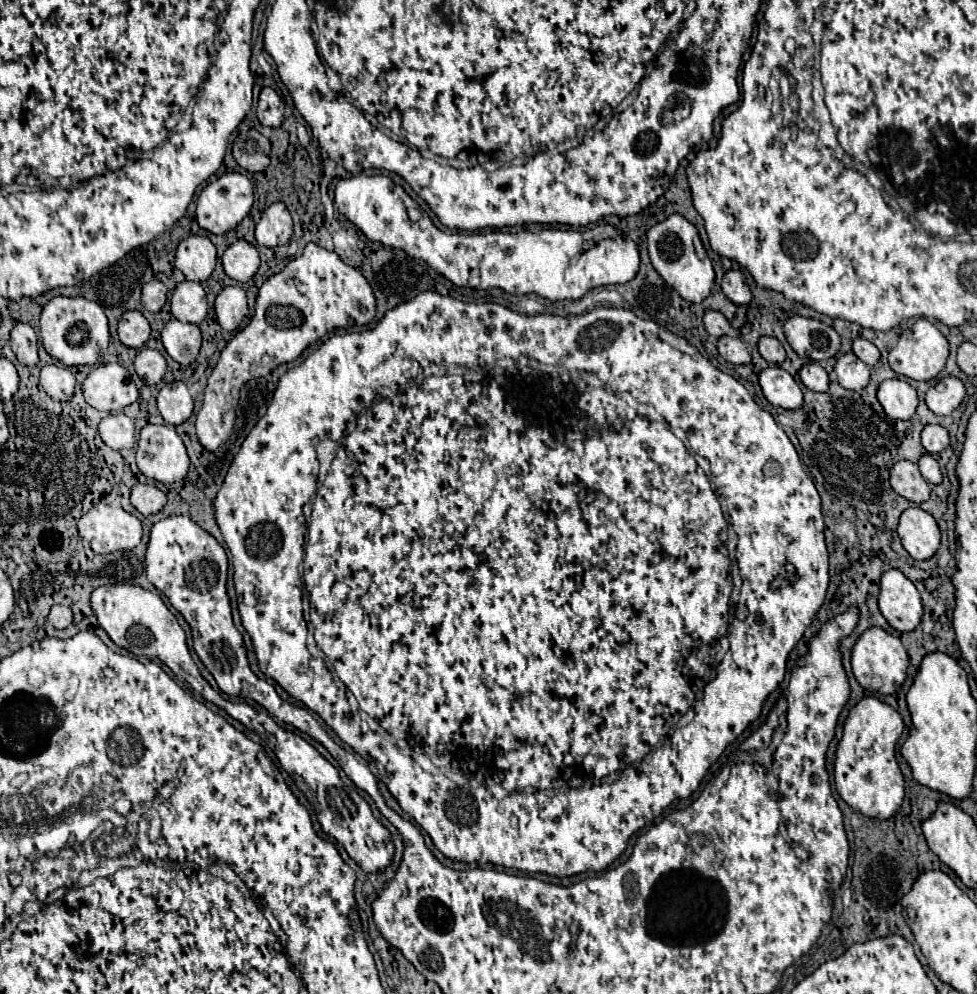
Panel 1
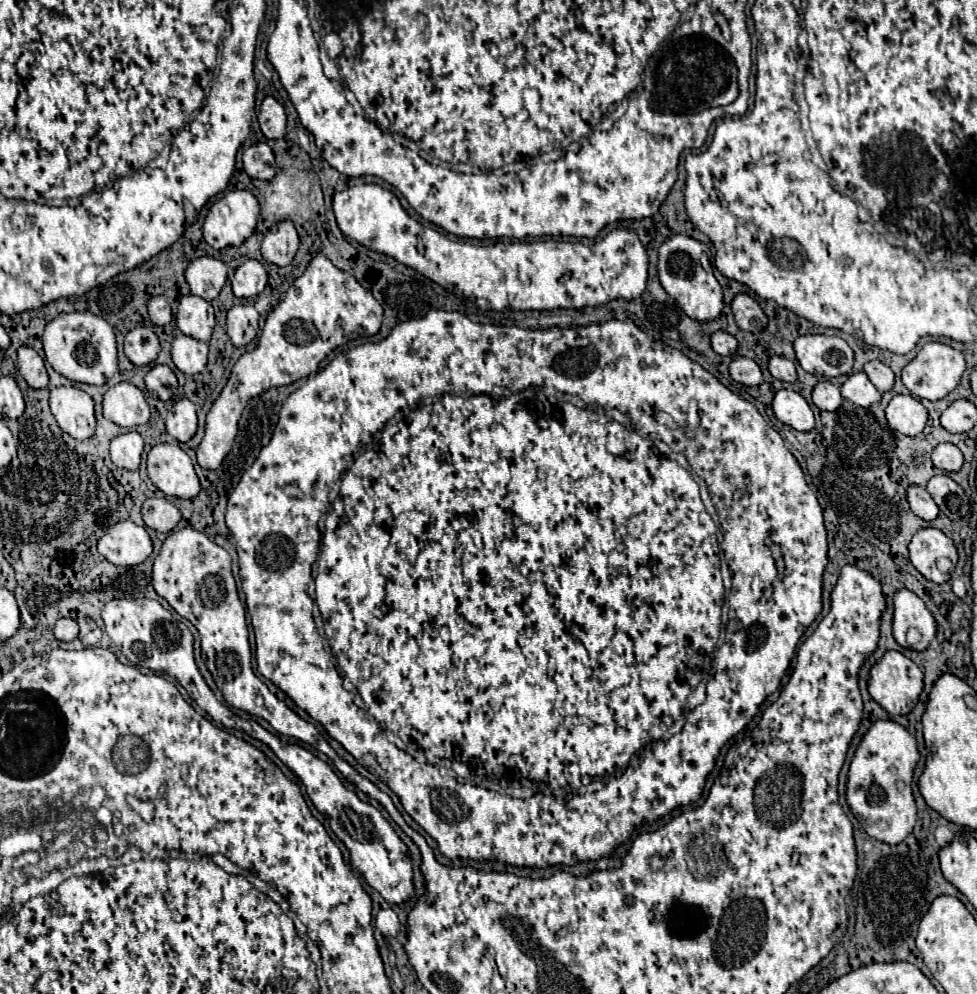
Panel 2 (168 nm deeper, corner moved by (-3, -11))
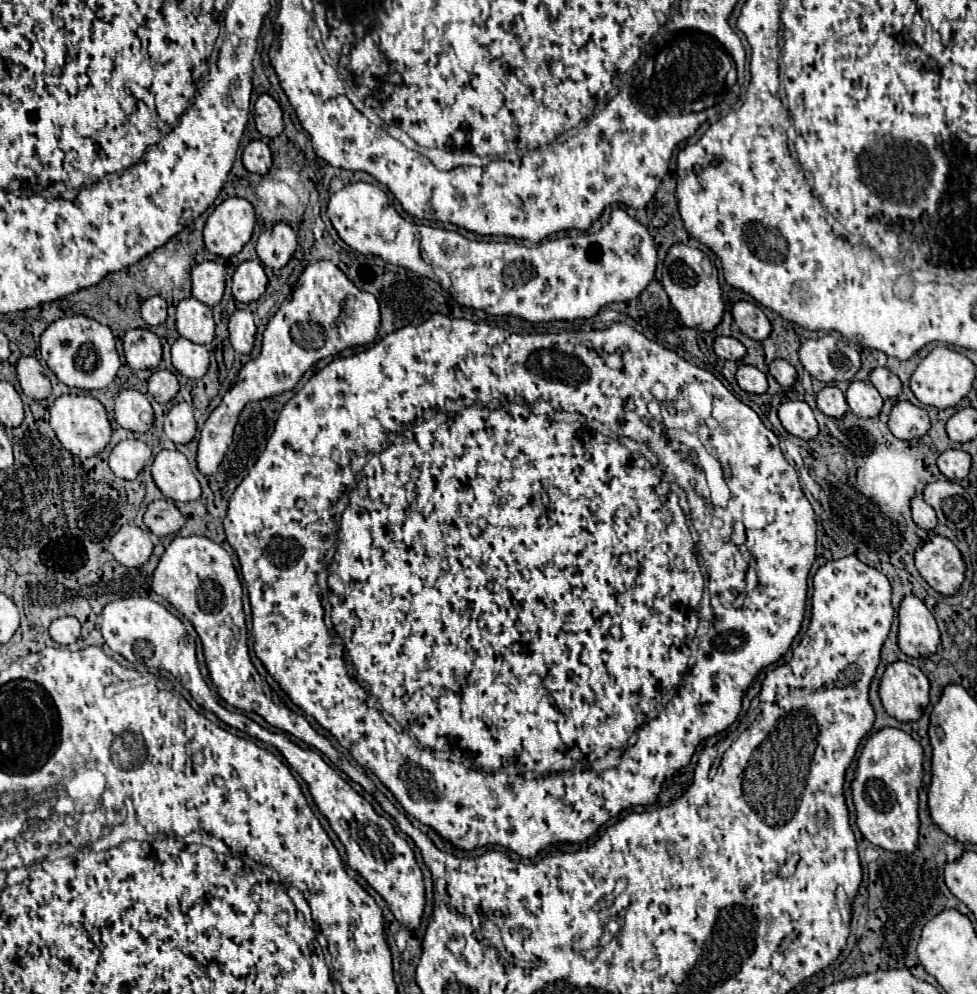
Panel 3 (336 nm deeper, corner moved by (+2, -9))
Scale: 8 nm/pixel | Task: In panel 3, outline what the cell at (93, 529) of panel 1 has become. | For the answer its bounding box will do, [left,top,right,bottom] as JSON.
[107,525,153,567]

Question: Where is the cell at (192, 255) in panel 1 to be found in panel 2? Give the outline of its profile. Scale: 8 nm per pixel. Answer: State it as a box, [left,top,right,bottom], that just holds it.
[186,257,228,301]

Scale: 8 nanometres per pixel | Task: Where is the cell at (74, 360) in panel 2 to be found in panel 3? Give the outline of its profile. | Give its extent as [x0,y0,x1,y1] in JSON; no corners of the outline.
[41,315,121,389]

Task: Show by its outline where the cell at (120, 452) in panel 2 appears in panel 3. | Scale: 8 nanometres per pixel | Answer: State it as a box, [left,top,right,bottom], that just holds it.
[109,439,151,479]

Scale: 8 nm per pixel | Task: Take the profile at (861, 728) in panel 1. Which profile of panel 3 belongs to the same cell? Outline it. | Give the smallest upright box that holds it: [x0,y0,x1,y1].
[851,727,923,853]

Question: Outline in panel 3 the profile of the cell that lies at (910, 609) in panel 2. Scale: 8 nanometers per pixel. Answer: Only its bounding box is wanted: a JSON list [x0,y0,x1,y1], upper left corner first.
[899,595,939,657]

